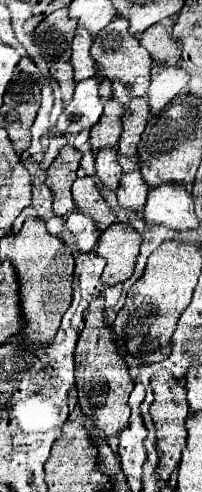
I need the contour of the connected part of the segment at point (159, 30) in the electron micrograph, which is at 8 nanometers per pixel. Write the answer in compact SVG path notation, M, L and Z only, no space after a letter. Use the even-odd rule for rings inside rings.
M177 16L165 18L151 28L147 28L139 40L149 50L151 58L157 64L179 64L181 60L181 44L173 40L173 24L177 22Z

